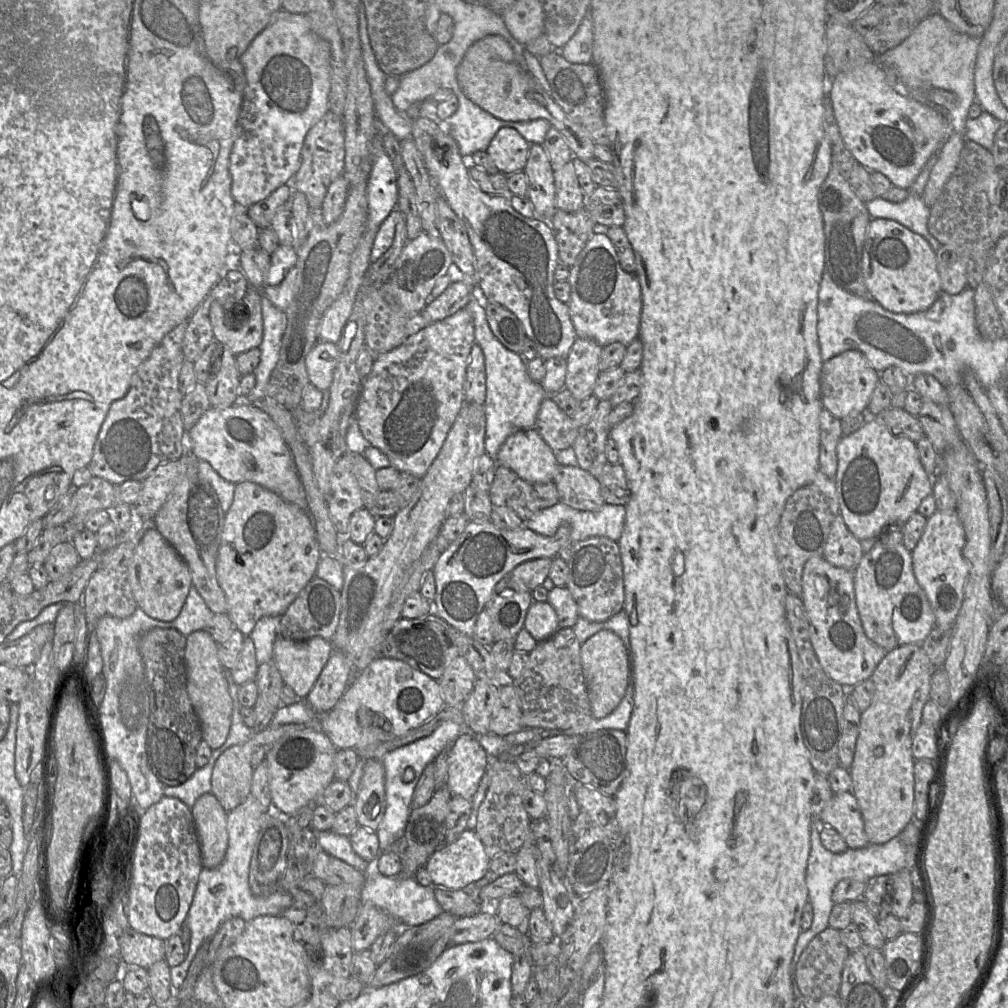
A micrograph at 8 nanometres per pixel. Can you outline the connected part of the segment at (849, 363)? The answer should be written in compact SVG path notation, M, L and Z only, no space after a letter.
M856 349L847 350L823 362L821 370L821 402L825 409L839 419L850 414L866 413L871 396L881 381L880 373Z

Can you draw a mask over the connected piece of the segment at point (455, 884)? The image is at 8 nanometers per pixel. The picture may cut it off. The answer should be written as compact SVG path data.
M464 830L453 842L434 852L427 860L425 868L432 880L432 887L463 889L481 879L489 871L490 859L475 830Z

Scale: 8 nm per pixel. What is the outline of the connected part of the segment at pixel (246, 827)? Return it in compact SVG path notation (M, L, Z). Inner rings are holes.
M249 795L240 805L238 805L237 807L235 807L234 809L232 809L231 811L229 811L229 812L227 813L228 847L227 847L227 850L226 850L226 853L225 853L225 857L224 857L222 863L221 863L219 866L217 866L216 868L213 868L213 869L209 869L209 868L205 868L205 867L202 868L201 873L200 873L199 878L198 878L198 883L197 883L196 890L195 890L195 893L194 893L194 898L193 898L193 901L192 901L192 903L191 903L190 909L189 909L189 911L188 911L187 917L186 917L186 919L185 919L185 926L186 926L186 927L189 929L189 931L190 931L190 947L189 947L189 951L187 952L187 956L186 956L185 960L184 960L181 964L175 966L175 972L179 972L179 973L180 973L180 977L181 977L183 971L186 971L186 972L185 972L185 976L184 976L184 978L183 978L183 980L182 980L182 984L183 984L183 982L184 982L184 979L185 979L185 977L186 977L187 971L189 970L189 967L190 967L190 965L191 965L191 963L192 963L192 961L193 961L193 959L194 959L194 957L195 957L195 955L196 955L196 953L197 953L199 947L200 947L206 940L209 940L209 939L217 932L218 928L220 927L220 925L221 925L223 922L225 922L226 920L228 920L228 919L232 918L232 917L240 917L240 918L242 918L243 920L245 920L246 922L249 922L249 921L255 919L255 918L258 917L258 916L264 916L264 915L281 915L283 911L285 911L286 909L291 908L291 907L294 906L294 899L293 899L293 897L292 897L288 892L284 891L283 889L279 889L279 890L277 890L276 892L272 893L271 895L269 895L269 896L267 896L267 897L257 897L257 896L255 896L255 895L252 893L252 891L251 891L251 889L250 889L250 886L249 886L249 868L250 868L250 861L251 861L251 857L252 857L253 847L254 847L254 844L255 844L255 842L256 842L256 839L257 839L257 837L258 837L258 833L259 833L259 831L260 831L260 829L261 829L261 826L262 826L263 822L264 822L267 818L269 818L269 816L272 816L272 817L282 817L282 818L285 820L285 823L286 823L286 818L287 818L288 815L284 815L284 814L279 813L279 812L276 810L276 808L274 807L274 805L273 805L272 803L269 805L269 810L267 810L267 808L263 807L263 806L259 803L259 801L258 801L255 797L253 797L252 795Z

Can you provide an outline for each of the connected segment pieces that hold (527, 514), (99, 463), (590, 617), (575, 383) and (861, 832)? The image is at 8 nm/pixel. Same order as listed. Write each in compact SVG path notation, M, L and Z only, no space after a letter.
M502 465L496 467L488 494L494 506L512 509L523 521L560 502L553 482L531 483Z
M183 321L164 336L133 374L126 395L111 403L87 466L92 476L102 478L113 485L131 480L144 481L159 465L176 461L189 452L181 416L184 395L179 389L179 372L185 360L182 344L187 325L188 321Z
M593 536L571 544L571 557L567 561L569 573L565 587L568 588L578 606L580 618L591 622L604 622L623 609L625 592L623 565L620 548L616 541L604 536Z
M577 338L567 355L565 388L582 401L593 394L600 375L599 360L603 347L592 339Z
M851 791L833 794L816 820L819 825L835 829L848 848L859 849L869 844L857 800Z

